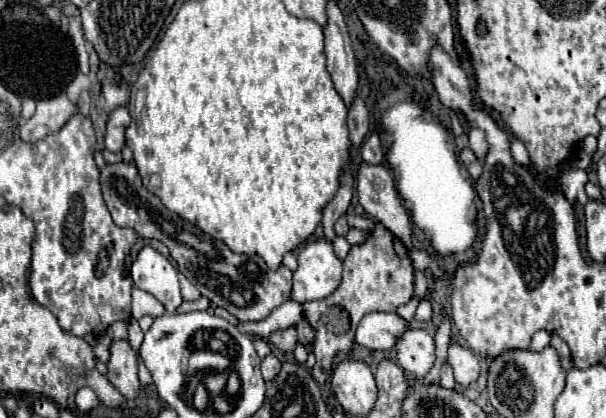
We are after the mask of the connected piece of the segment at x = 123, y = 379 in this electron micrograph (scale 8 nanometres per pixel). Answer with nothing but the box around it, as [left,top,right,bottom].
[106,339,140,399]

